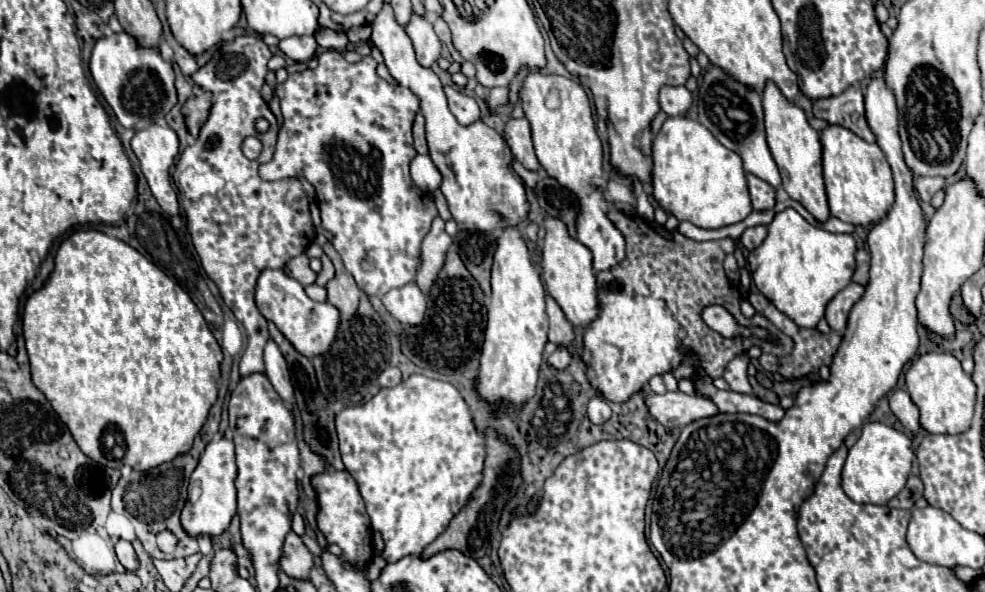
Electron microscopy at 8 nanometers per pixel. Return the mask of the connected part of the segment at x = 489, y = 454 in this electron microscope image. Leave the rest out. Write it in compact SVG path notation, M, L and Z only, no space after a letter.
M486 428L484 438L486 438L486 460L484 460L484 478L480 486L472 492L468 504L452 518L448 530L442 536L438 536L430 546L424 548L420 556L422 560L428 560L430 556L444 552L444 550L458 550L464 556L470 556L476 560L482 558L490 544L490 534L498 528L504 506L522 486L522 470L520 470L522 462L520 462L520 454L516 452L516 448L508 444L504 438L500 438L494 428Z

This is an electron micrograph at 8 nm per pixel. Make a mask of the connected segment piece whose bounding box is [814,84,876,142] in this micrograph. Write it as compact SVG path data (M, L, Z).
M858 84L850 86L840 96L814 100L814 116L830 124L840 124L866 142L876 142L876 136L864 118L864 96Z

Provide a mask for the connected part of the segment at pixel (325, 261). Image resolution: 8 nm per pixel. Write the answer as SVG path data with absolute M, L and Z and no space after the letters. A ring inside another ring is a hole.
M322 254L322 270L320 270L318 278L316 278L316 284L324 286L332 278L334 278L334 264L330 262L330 258L326 254Z

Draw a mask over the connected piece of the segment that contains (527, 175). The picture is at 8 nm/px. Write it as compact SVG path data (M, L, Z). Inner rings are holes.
M514 162L512 166L514 166L514 170L516 170L518 174L520 174L520 178L524 180L524 184L526 184L526 186L530 186L532 190L536 190L536 184L538 184L538 178L540 178L540 176L538 176L536 172L530 172L530 170L524 170L524 168L520 166L520 162Z

